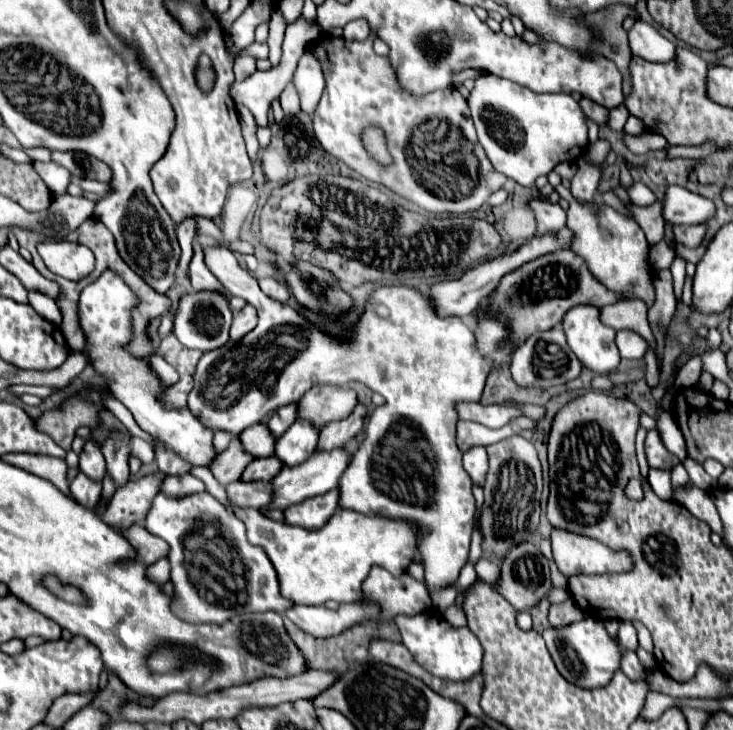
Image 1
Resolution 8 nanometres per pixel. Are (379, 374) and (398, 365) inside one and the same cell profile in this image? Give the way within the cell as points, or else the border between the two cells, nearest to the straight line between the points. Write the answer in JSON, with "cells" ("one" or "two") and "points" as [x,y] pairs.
{"cells":"one","points":[[385,361]]}

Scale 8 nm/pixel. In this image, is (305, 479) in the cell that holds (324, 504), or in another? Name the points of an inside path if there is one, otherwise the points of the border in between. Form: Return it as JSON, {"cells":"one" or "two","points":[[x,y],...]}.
{"cells":"two","points":[[284,510],[291,505],[301,503],[305,499],[326,495],[329,491],[338,489]]}

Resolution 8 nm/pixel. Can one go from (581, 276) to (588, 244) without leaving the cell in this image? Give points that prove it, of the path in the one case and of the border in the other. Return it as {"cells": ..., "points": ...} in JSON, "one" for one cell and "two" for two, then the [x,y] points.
{"cells":"two","points":[[571,248],[584,259],[584,262],[587,262],[589,271],[605,287],[620,293],[624,296],[624,300]]}

